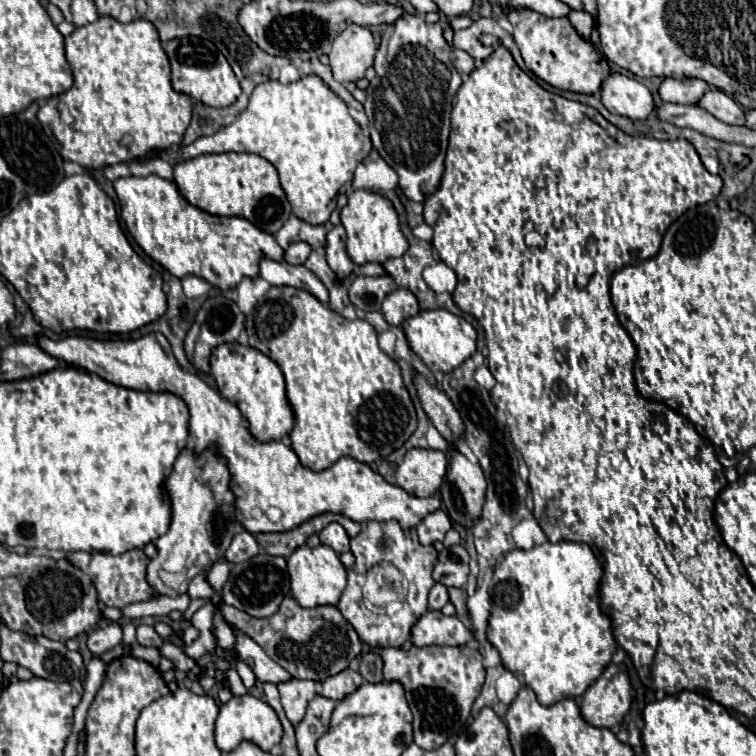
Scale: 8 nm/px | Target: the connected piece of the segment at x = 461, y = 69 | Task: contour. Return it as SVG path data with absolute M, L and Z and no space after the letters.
M453 50L451 52L451 62L453 62L453 66L457 68L459 74L469 74L475 68L473 66L473 58L463 50Z

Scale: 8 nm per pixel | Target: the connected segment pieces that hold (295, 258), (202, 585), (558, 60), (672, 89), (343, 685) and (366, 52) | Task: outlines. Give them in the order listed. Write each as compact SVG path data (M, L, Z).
M291 242L285 250L285 262L289 264L305 264L307 256L311 254L311 246L303 242Z
M199 574L189 584L189 598L209 598L213 596L213 588L207 584L205 574Z
M511 8L507 14L513 24L513 38L521 50L525 66L553 88L593 94L599 92L603 78L609 74L609 64L603 60L591 42L583 40L567 18L547 18L529 8Z
M665 78L659 84L659 96L663 102L697 104L707 88L707 82L699 78Z
M345 668L343 672L339 672L339 674L335 674L335 676L329 676L329 678L323 682L321 696L333 698L333 700L343 700L345 696L353 694L361 684L363 684L361 674L359 674L357 670Z
M349 24L335 40L329 54L333 76L337 82L355 82L373 66L377 44L369 28Z

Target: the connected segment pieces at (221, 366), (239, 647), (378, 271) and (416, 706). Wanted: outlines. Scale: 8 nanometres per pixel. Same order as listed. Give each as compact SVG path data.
M237 342L221 344L211 354L211 376L215 378L223 398L235 404L241 410L241 414L249 420L249 430L257 440L261 442L281 440L291 432L295 424L295 416L287 400L283 372L263 352Z
M233 628L233 636L235 636L233 652L239 656L239 660L243 660L255 672L255 676L261 682L279 684L279 682L285 682L285 680L291 678L291 674L287 670L283 670L277 662L273 662L263 652L263 648L255 640L251 640L247 634L243 634L237 628Z
M367 262L363 266L357 266L355 272L363 274L363 276L381 276L383 274L383 266L377 264L377 262Z
M425 646L425 648L383 648L383 676L397 680L405 686L407 702L413 710L415 744L423 750L435 750L447 742L453 732L459 732L469 714L475 698L485 682L483 656L469 646Z

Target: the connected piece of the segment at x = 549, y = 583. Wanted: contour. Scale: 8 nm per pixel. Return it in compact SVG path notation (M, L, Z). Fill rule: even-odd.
M545 542L531 550L511 550L493 572L487 638L497 646L503 666L511 670L521 684L533 688L543 706L557 704L563 698L581 698L583 692L601 676L617 650L611 618L599 608L601 576L601 562L593 550L581 542Z

